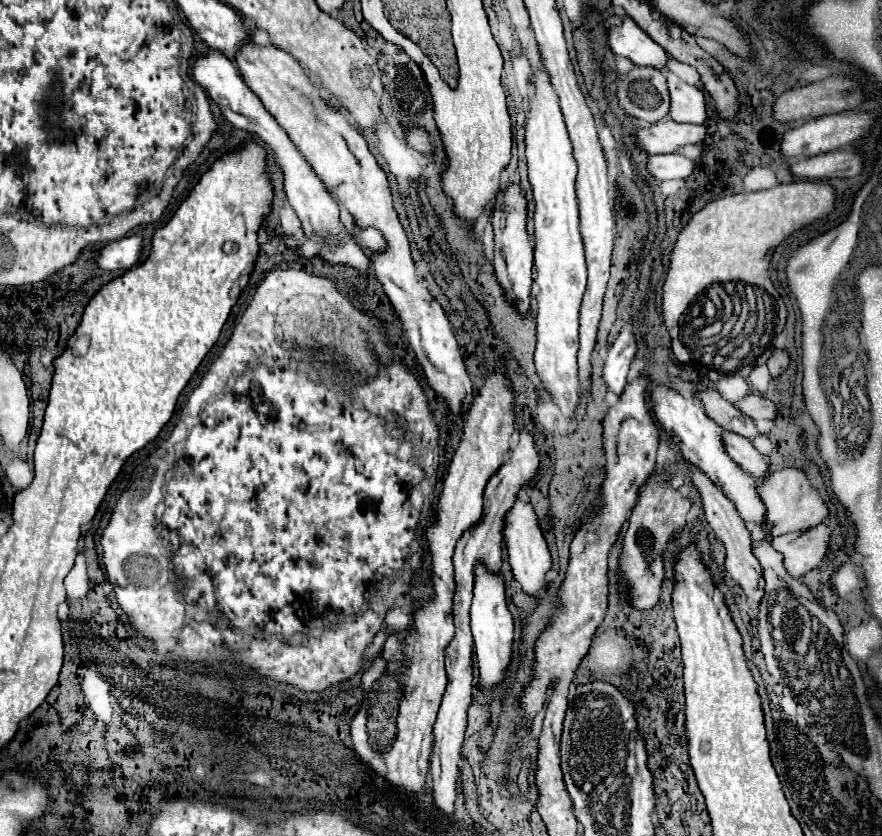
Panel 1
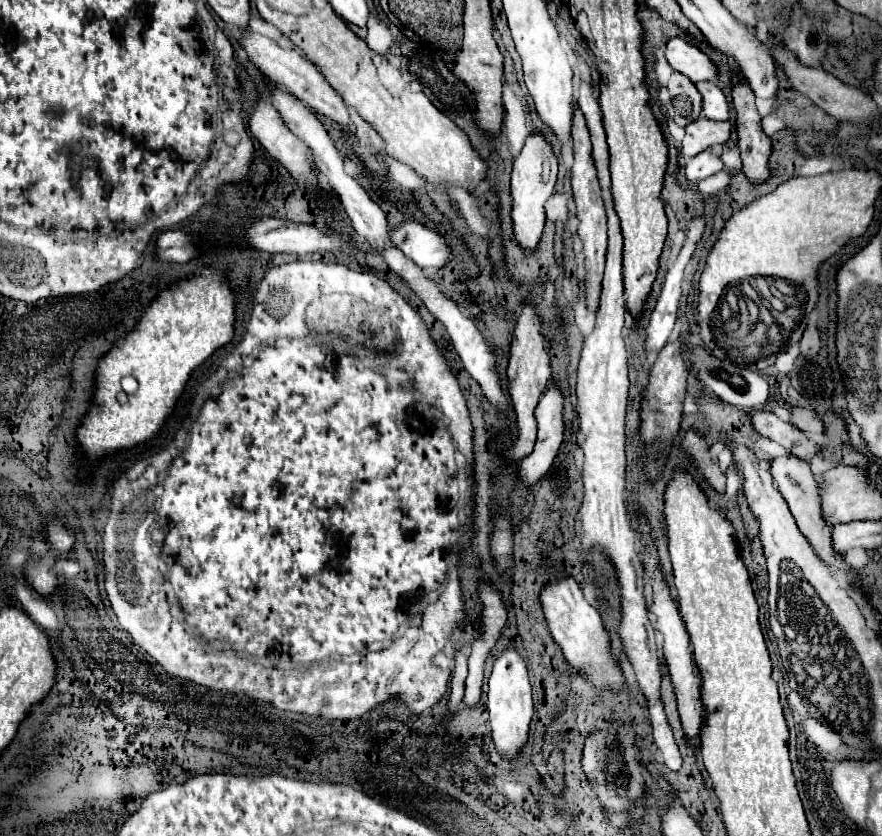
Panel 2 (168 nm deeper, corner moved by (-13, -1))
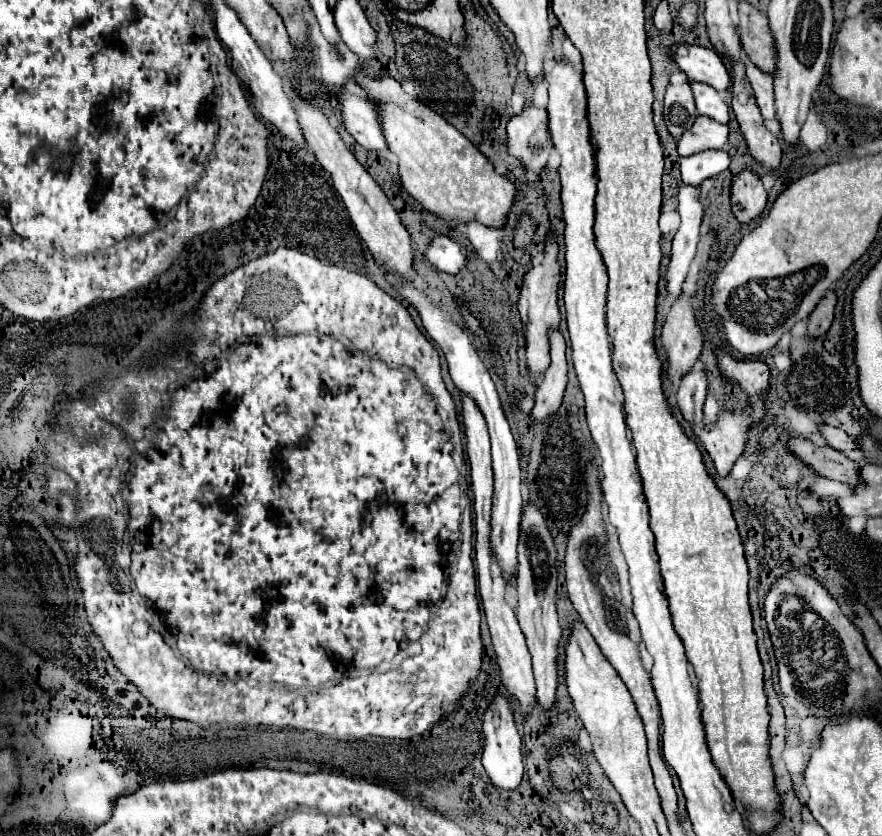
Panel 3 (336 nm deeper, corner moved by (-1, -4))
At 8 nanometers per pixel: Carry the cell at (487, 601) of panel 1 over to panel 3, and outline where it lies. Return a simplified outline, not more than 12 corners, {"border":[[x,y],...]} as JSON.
{"border":[[507,698],[483,718],[483,768],[501,790],[523,778],[521,736]]}

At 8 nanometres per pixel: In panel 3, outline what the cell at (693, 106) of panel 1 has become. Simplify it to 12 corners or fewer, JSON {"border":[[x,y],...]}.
{"border":[[703,82],[693,84],[697,112],[721,124],[729,122],[729,106]]}

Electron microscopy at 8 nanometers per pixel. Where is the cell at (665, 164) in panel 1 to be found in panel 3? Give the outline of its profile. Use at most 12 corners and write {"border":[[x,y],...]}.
{"border":[[705,150],[681,158],[681,178],[699,186],[723,172],[727,150]]}

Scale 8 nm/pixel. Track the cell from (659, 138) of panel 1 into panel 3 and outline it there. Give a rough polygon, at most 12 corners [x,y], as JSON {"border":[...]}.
{"border":[[697,116],[679,140],[679,156],[723,148],[729,128]]}

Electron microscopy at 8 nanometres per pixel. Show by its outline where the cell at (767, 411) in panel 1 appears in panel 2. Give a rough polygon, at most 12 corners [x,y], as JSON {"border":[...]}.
{"border":[[791,409],[791,423],[807,433],[823,433],[813,411]]}

